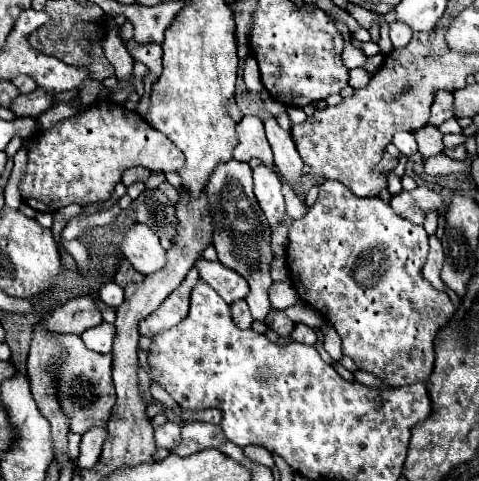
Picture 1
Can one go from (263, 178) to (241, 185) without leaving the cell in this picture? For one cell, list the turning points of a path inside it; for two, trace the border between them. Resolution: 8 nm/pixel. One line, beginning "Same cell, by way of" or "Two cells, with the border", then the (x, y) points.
Two cells, with the border (253, 170), (254, 195), (258, 200), (260, 209), (266, 215), (268, 223), (270, 223), (272, 230), (271, 246), (273, 247), (275, 257)

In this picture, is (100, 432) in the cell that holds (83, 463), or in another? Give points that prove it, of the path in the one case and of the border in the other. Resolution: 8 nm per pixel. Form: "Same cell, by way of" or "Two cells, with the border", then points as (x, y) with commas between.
Same cell, by way of (95, 448)

